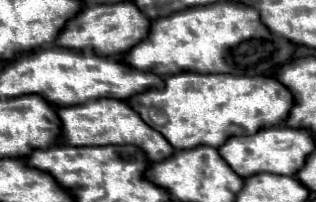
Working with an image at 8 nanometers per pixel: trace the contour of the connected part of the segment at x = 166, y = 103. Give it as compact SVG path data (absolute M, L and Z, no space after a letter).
M182 72L166 78L164 88L150 88L128 100L146 124L158 130L176 150L214 146L232 136L282 124L294 106L292 92L274 76L228 76Z

